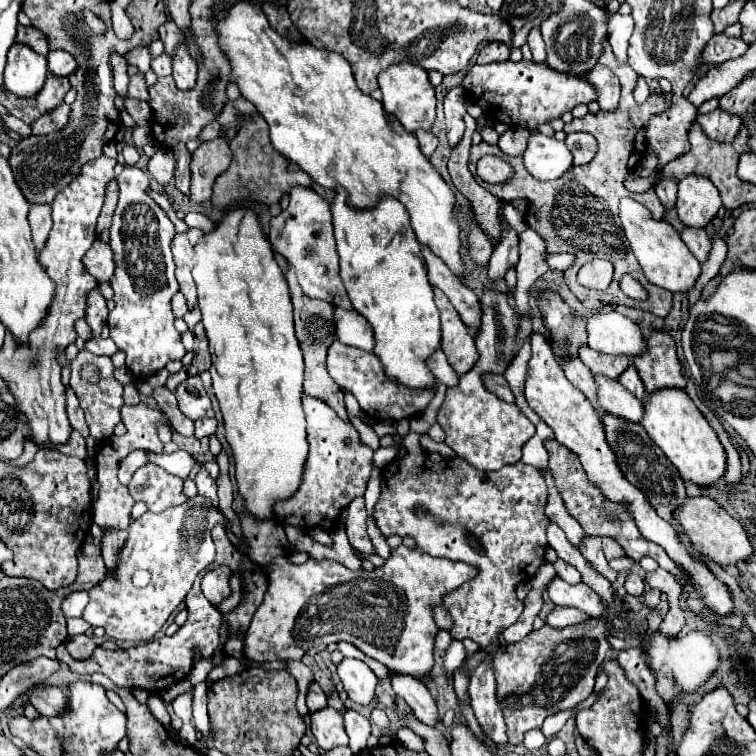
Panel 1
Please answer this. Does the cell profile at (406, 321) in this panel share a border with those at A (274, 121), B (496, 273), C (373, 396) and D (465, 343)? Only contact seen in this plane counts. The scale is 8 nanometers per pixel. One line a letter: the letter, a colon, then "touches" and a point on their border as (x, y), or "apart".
A: touches (376, 206)
B: apart
C: touches (396, 382)
D: touches (439, 317)

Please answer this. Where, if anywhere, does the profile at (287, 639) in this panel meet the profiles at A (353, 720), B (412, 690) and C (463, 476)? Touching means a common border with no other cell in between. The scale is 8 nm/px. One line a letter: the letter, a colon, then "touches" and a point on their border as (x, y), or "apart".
A: apart
B: touches (407, 674)
C: touches (454, 561)

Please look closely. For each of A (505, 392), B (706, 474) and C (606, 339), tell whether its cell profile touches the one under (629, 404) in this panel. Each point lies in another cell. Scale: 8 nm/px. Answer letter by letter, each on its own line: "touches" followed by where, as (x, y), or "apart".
A: apart
B: touches (642, 412)
C: apart

